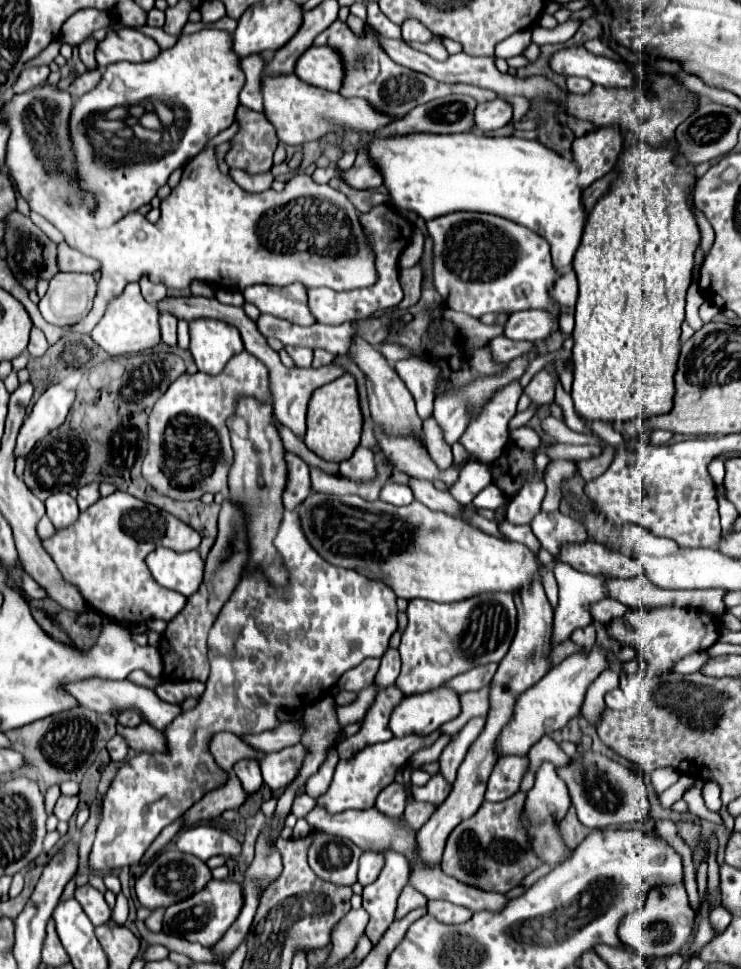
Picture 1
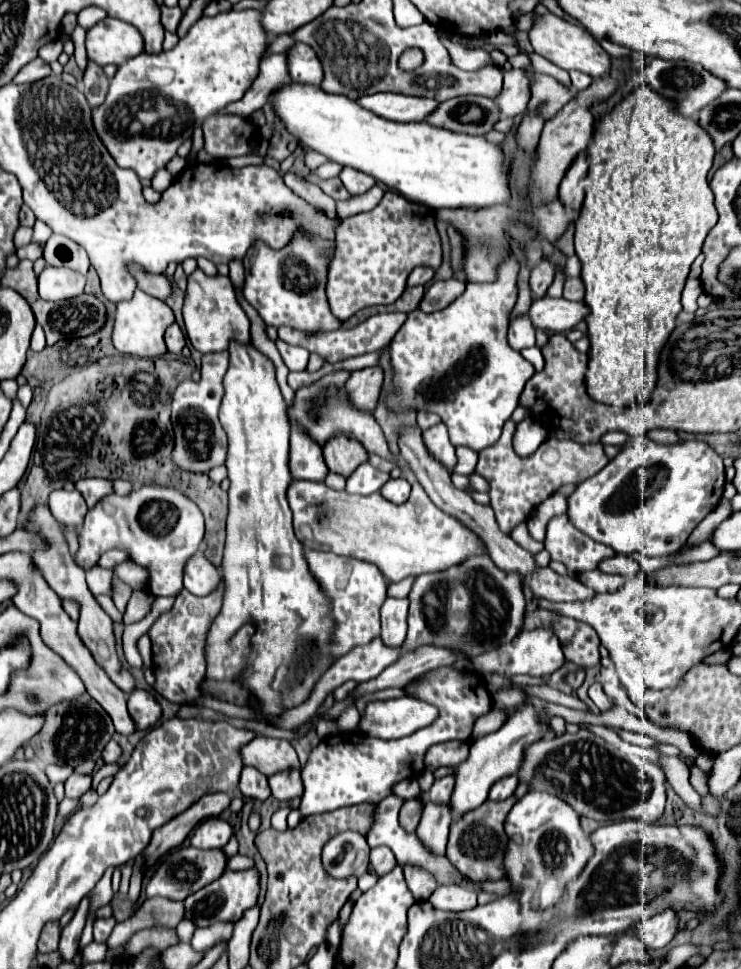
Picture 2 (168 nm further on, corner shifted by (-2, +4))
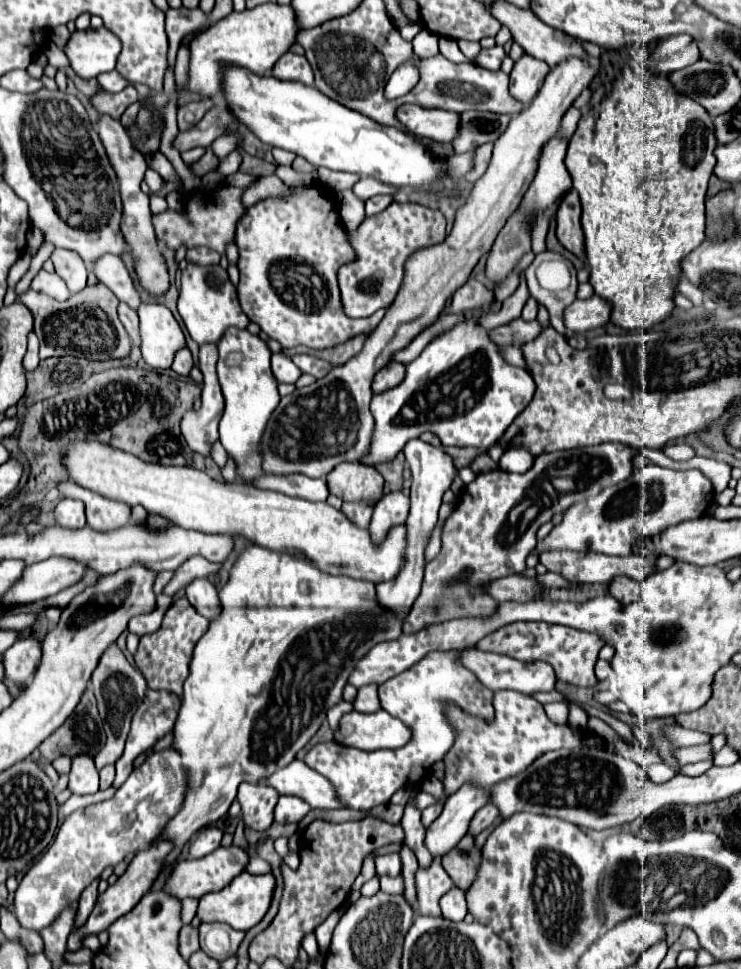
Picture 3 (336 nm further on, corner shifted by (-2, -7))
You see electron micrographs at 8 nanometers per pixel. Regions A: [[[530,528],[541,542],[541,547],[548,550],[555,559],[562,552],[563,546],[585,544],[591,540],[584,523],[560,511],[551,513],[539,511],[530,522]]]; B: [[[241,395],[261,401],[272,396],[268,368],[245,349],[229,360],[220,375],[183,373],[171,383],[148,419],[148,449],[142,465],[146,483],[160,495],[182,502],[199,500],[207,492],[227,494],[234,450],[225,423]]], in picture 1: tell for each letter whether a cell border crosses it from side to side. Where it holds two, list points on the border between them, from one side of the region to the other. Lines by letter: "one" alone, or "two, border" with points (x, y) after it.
A: one
B: one

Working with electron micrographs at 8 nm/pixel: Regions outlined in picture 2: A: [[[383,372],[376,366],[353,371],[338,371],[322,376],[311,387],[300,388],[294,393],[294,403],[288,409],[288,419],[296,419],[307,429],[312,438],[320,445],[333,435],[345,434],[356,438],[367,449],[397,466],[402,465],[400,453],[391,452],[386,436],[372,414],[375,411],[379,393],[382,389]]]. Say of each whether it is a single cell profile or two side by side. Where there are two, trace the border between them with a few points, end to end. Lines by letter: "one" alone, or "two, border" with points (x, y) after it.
A: two, border (350, 373), (343, 386), (347, 401), (356, 410), (371, 413)

